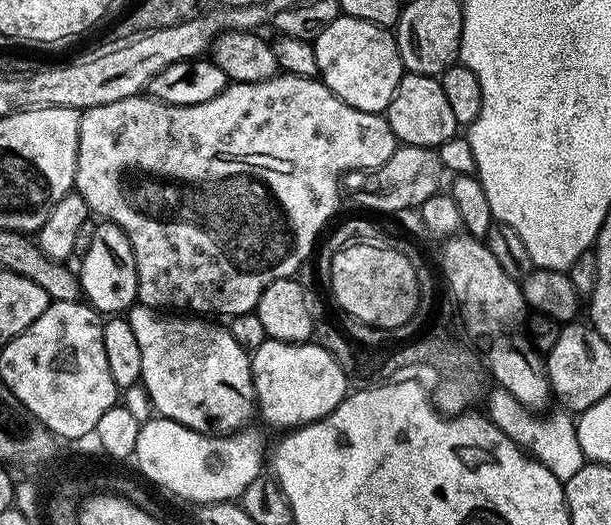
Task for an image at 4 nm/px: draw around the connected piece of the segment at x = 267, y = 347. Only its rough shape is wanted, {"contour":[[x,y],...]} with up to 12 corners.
{"contour":[[314,342],[251,353],[256,411],[292,430],[345,400],[350,377]]}

